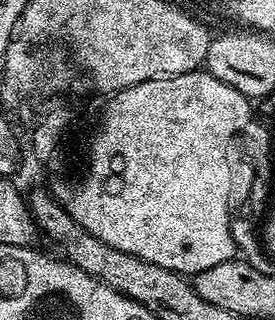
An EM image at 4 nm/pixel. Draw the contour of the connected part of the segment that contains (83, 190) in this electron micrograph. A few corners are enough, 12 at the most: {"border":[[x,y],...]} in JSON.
{"border":[[206,71],[101,112],[93,238],[180,274],[237,256],[227,136],[252,101]]}

